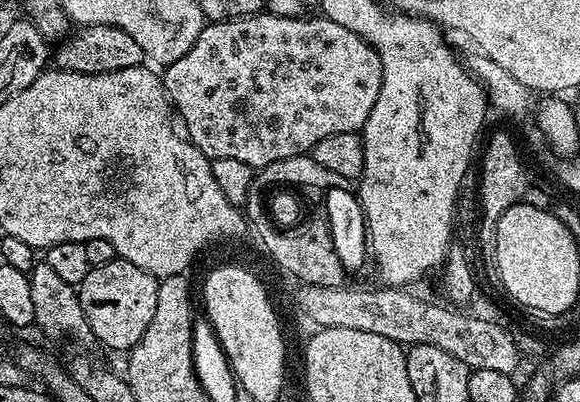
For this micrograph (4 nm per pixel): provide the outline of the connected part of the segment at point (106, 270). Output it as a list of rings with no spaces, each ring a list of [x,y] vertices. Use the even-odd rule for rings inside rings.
[[[119,257],[106,265],[92,267],[78,285],[81,307],[89,323],[91,338],[112,351],[131,351],[138,341],[142,341],[142,333],[150,329],[150,321],[154,321],[159,288],[157,276]]]

